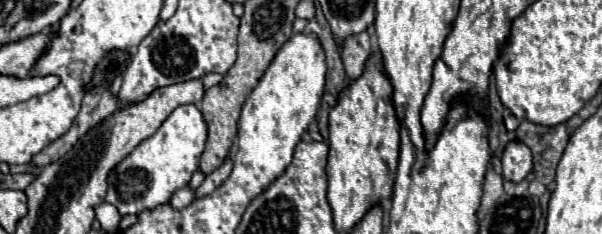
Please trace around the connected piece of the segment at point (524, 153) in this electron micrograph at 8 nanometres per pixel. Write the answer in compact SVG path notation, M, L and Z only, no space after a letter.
M519 140L507 142L501 162L503 162L503 176L511 182L521 182L533 170L531 150Z

